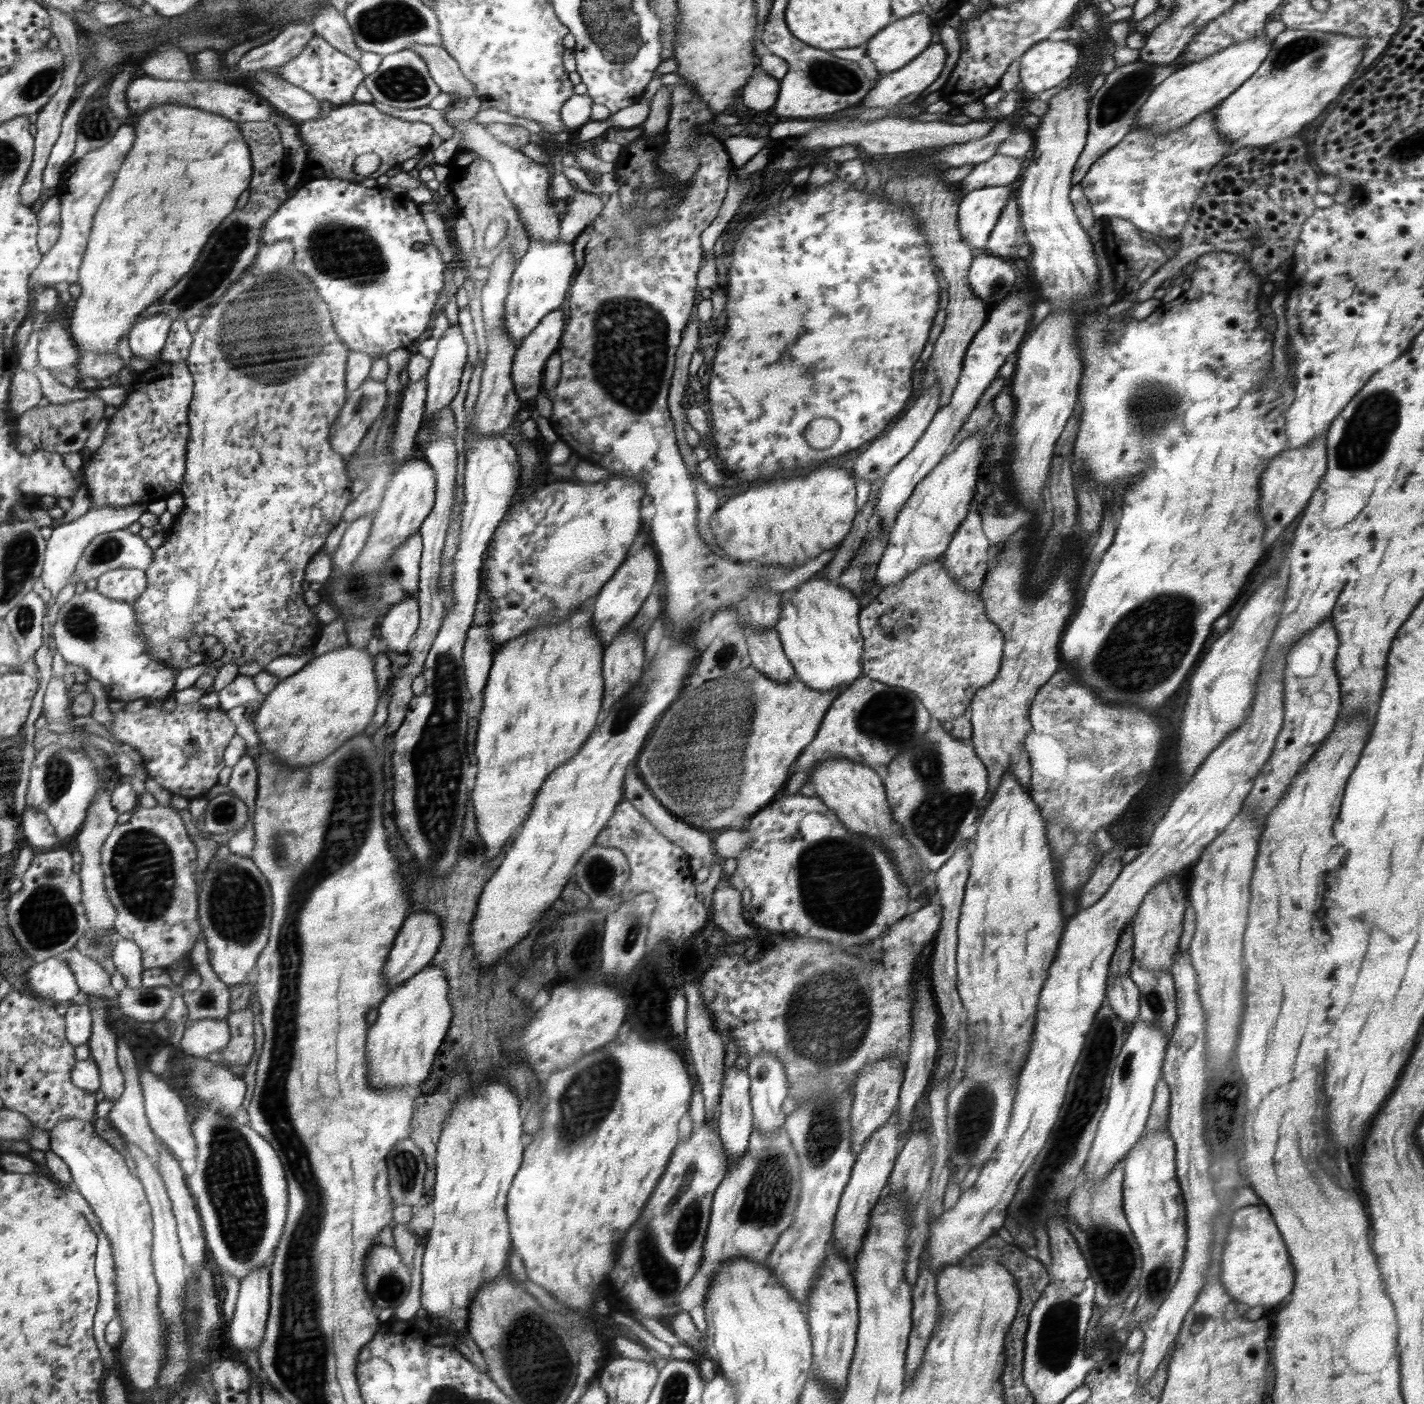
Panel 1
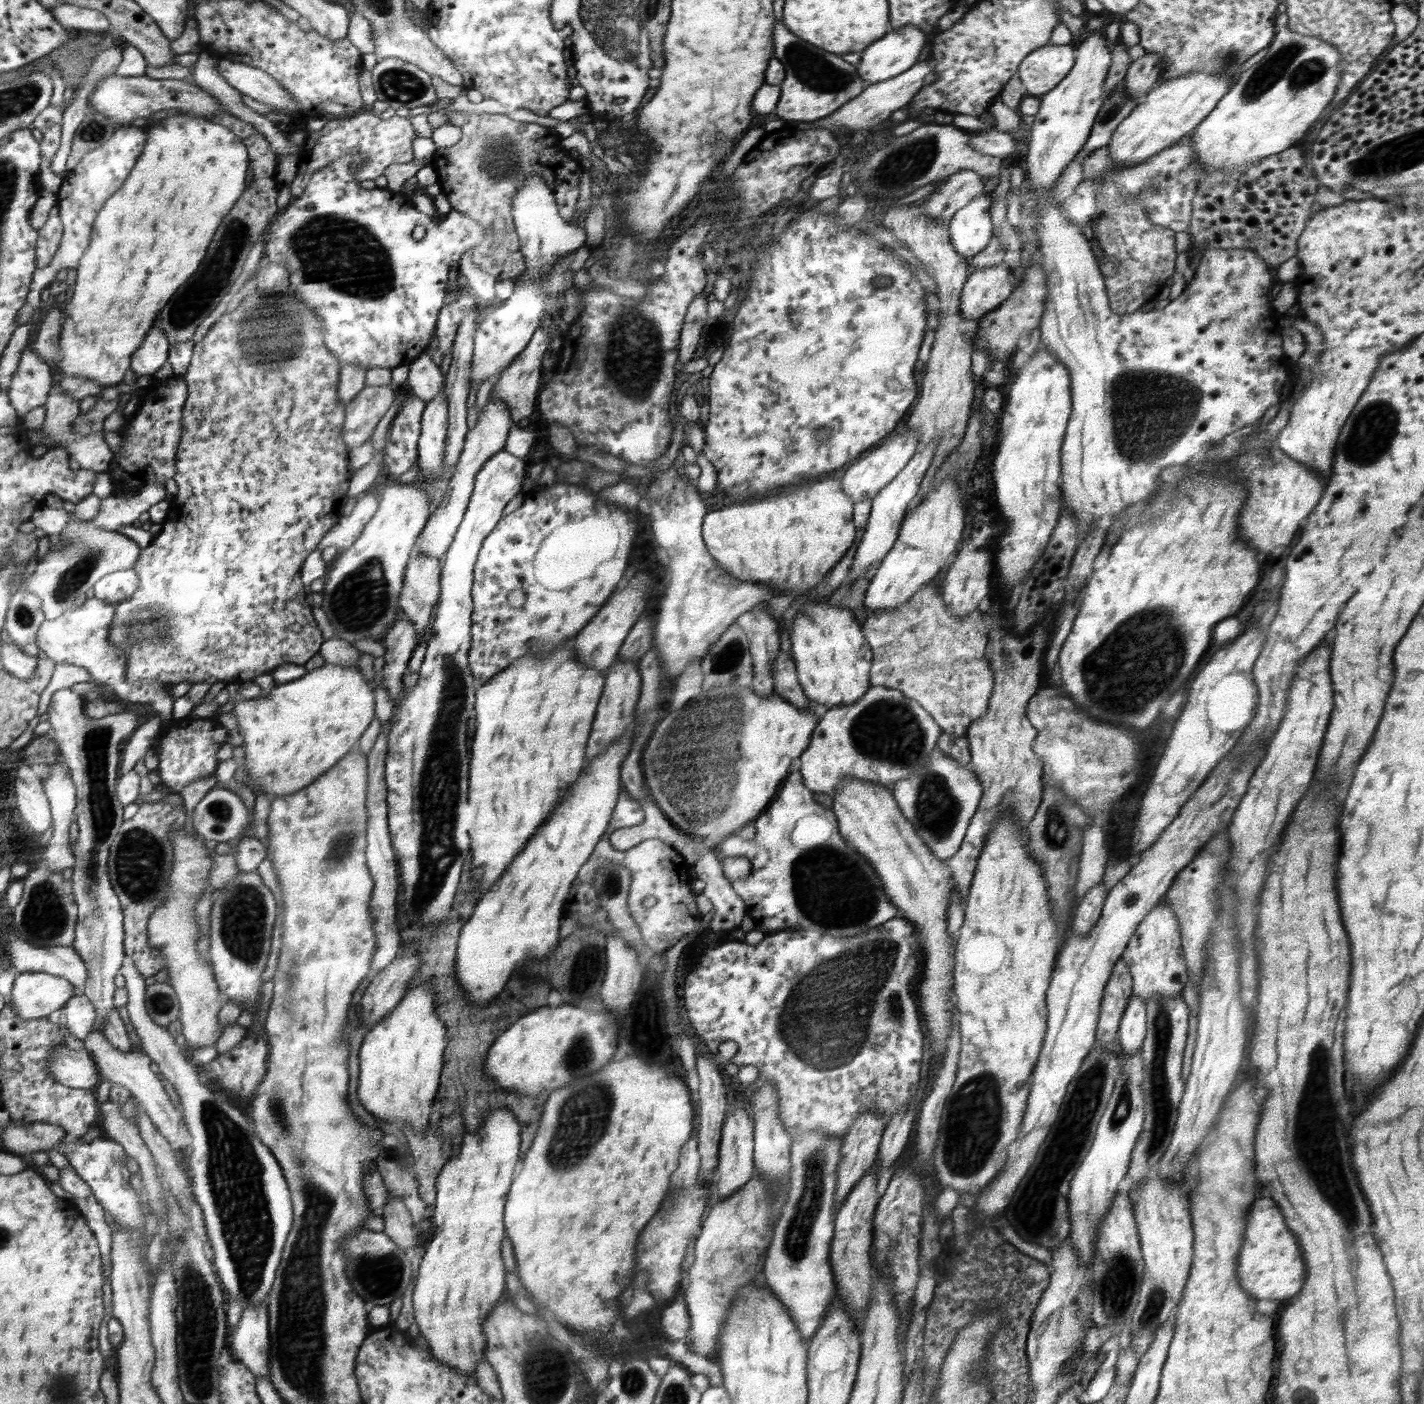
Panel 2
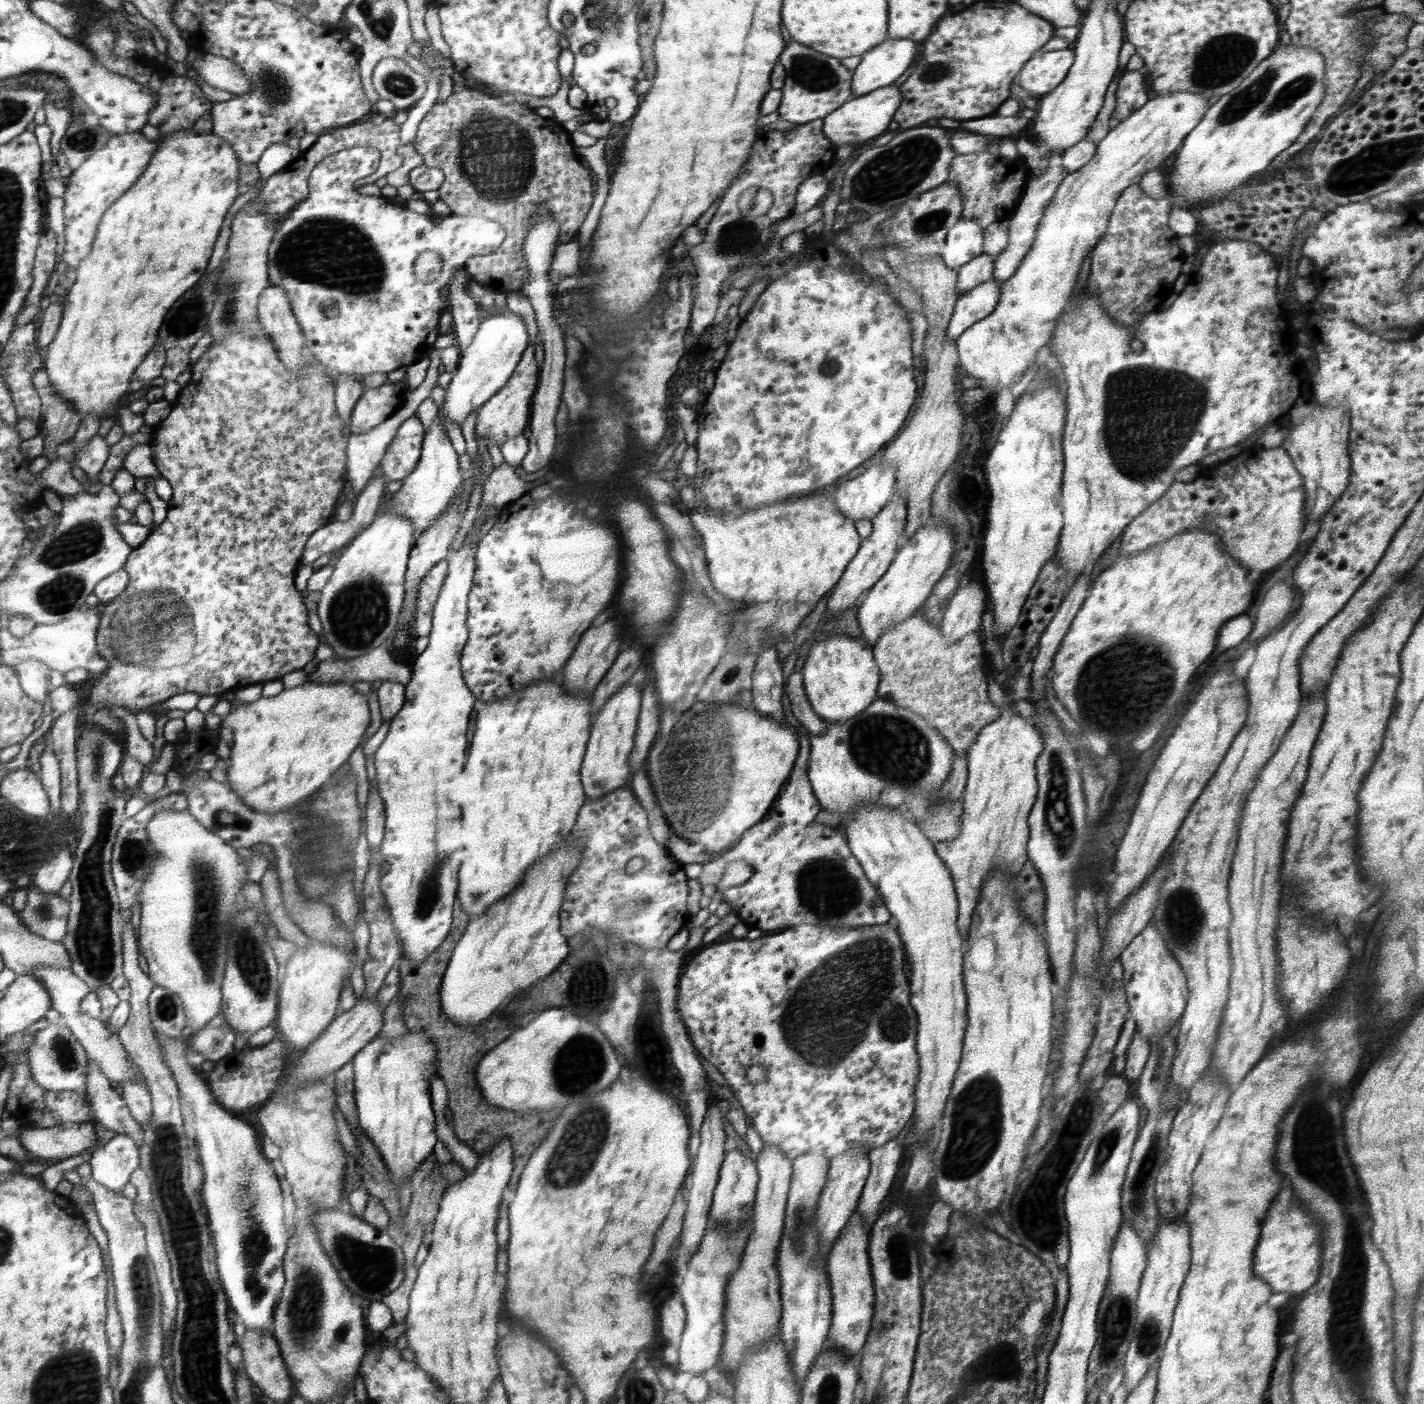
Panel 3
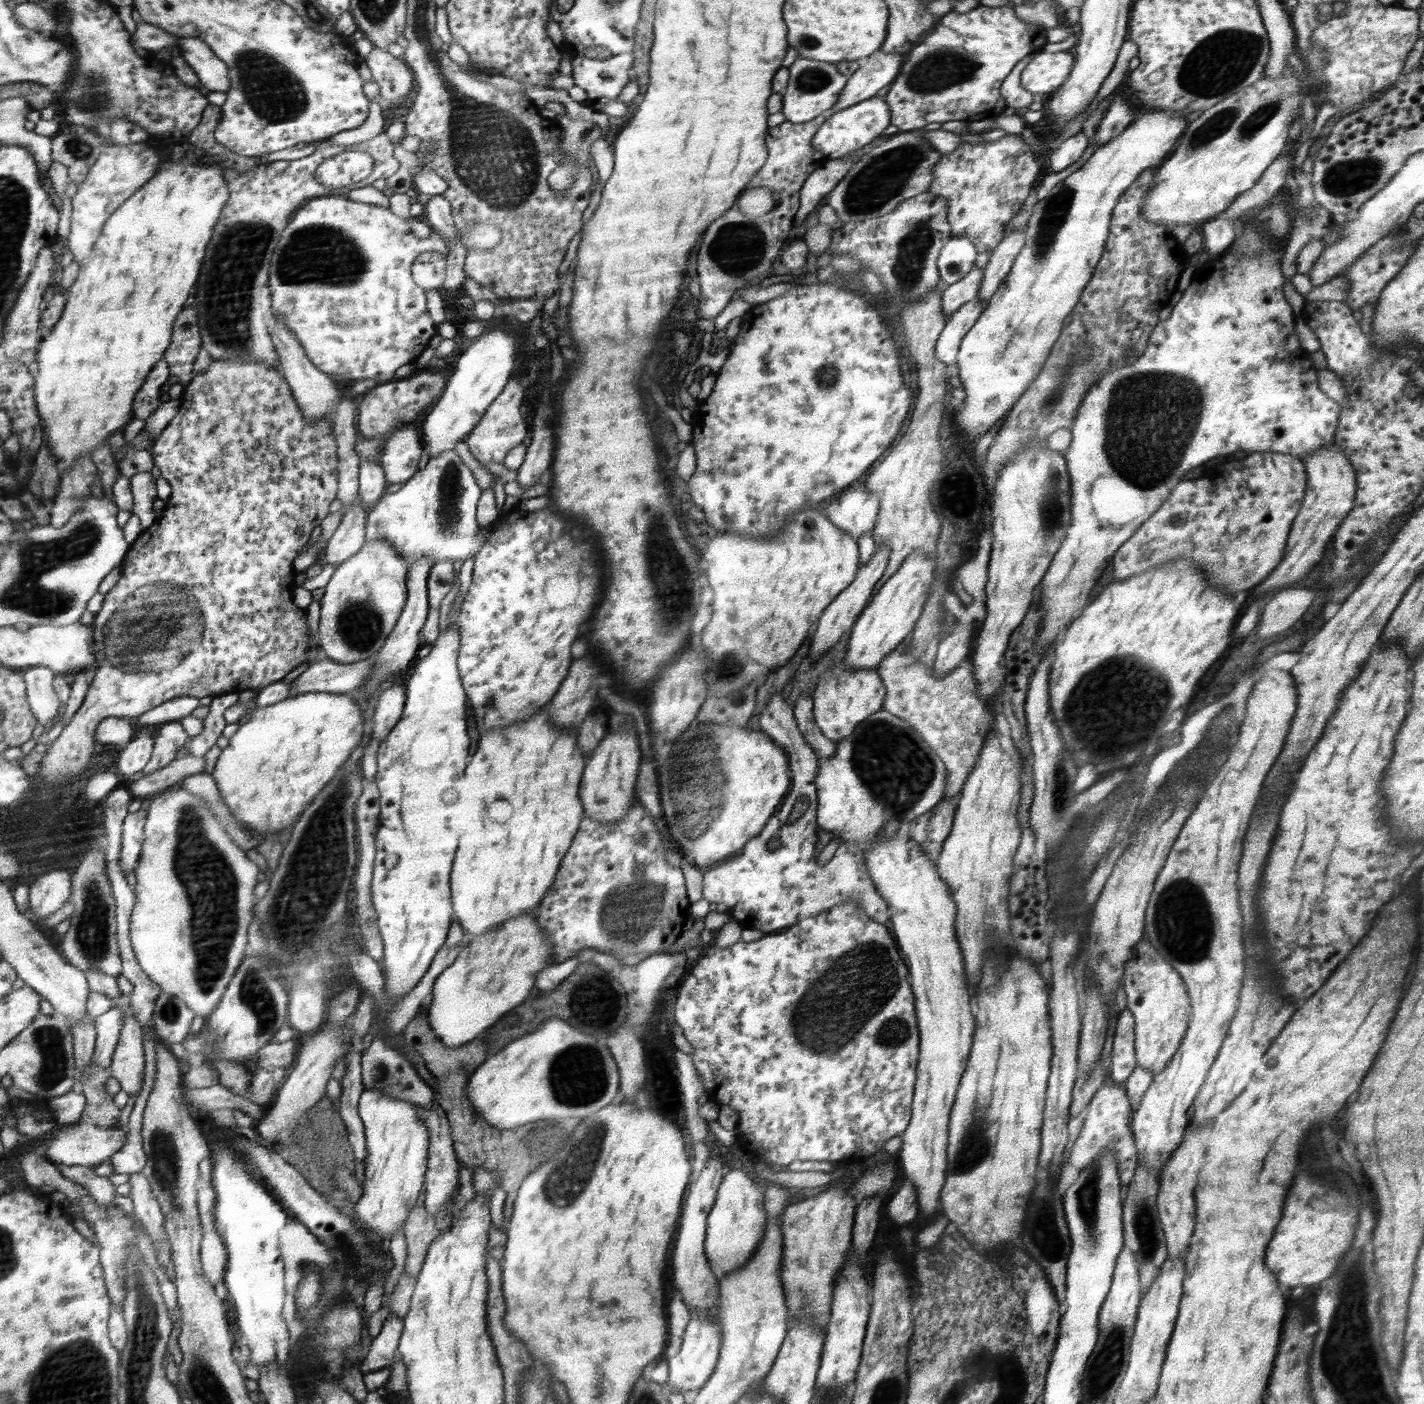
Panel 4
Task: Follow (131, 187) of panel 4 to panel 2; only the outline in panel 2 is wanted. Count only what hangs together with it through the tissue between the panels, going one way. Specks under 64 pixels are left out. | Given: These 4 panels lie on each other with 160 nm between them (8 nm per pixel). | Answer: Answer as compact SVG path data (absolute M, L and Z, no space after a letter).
M134 126L120 128L112 134L110 140L92 152L88 152L74 169L63 176L56 194L63 235L53 259L44 268L34 272L33 285L28 296L28 302L33 307L39 306L40 293L56 281L57 274L62 269L76 269L78 260L82 258L84 250L92 242L92 224L94 224L96 214L100 212L104 202L124 184L124 180L128 178L130 170L134 168L138 156L142 154L144 144L146 144L146 134L140 128L134 128Z

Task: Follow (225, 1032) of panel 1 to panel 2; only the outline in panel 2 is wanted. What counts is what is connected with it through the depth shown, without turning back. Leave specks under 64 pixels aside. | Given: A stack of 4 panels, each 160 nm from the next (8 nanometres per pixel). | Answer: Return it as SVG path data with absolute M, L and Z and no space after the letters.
M184 829L173 832L174 868L170 876L172 895L164 906L154 911L149 918L149 944L154 949L160 949L165 955L164 970L168 972L169 984L173 985L180 998L182 1035L191 1050L212 1047L218 1042L222 1028L218 1024L218 1012L221 1002L217 999L220 986L216 981L211 962L201 957L197 951L197 938L200 934L200 925L194 916L196 904L202 899L205 891L212 890L209 884L212 858L198 835L189 835Z

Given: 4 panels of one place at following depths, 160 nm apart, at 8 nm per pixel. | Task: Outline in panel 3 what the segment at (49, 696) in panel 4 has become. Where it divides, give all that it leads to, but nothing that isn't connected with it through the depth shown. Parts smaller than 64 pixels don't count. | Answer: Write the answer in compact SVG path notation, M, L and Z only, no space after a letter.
M36 659L24 661L14 666L14 668L16 668L24 692L34 700L44 702L51 692L51 668Z

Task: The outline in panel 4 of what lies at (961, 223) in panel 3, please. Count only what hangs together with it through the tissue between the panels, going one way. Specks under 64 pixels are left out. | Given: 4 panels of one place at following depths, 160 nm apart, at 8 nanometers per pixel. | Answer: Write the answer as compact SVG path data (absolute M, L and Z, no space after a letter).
M952 236L942 247L937 258L939 282L942 282L943 286L947 286L962 279L975 266L978 253L969 238Z

